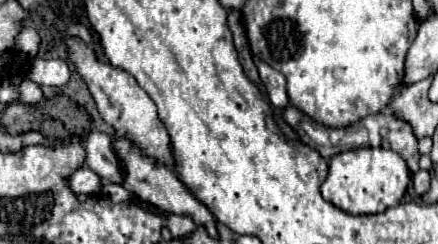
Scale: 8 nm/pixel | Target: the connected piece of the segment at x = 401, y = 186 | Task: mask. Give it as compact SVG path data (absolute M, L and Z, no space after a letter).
M360 147L346 153L338 153L330 159L328 177L322 183L320 191L326 201L340 207L342 211L352 215L368 215L398 205L406 193L408 183L410 183L410 171L400 155L384 147L378 149Z

